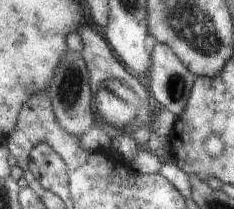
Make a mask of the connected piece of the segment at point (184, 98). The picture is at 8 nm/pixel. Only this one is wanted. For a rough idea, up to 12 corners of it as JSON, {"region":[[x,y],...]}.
{"region":[[168,44],[153,48],[148,92],[178,116],[198,76]]}

